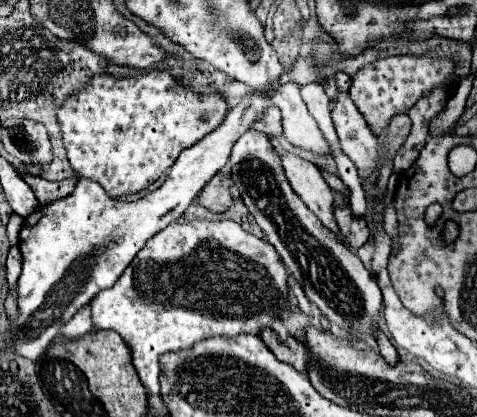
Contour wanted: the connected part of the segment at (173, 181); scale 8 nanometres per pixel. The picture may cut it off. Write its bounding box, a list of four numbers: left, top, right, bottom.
[9,90,267,362]

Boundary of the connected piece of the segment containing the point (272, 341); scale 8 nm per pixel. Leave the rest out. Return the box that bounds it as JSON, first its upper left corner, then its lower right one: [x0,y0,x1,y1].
[261,328,307,372]

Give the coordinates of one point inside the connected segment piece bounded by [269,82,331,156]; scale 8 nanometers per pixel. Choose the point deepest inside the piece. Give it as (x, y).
(301, 130)

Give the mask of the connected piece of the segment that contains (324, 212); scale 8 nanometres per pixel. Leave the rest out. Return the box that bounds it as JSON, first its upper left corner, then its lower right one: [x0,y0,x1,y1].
[281,154,339,234]

